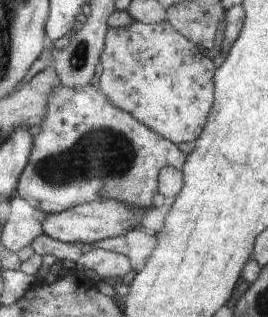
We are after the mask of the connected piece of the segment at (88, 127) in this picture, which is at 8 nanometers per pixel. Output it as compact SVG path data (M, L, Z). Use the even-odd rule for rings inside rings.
M64 84L57 87L50 96L45 121L40 126L42 131L34 139L34 152L22 176L18 195L47 215L100 200L116 200L142 208L143 212L152 211L162 201L162 172L170 166L184 169L189 157L179 145L163 138L135 115L117 107L101 87L75 88Z

